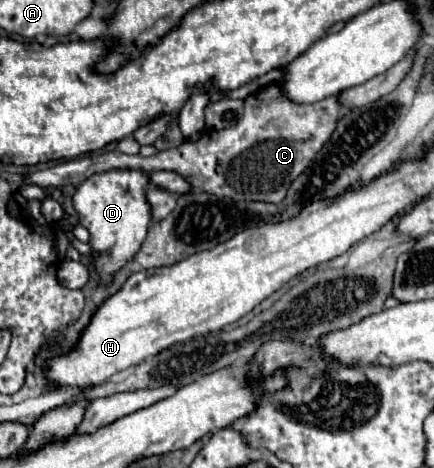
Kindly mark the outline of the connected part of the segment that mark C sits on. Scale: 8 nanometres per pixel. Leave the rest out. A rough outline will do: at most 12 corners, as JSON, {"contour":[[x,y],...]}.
{"contour":[[270,83],[242,119],[154,157],[94,153],[22,185],[108,169],[176,171],[194,189],[280,203],[332,137],[340,95]]}

